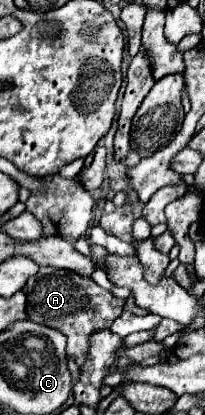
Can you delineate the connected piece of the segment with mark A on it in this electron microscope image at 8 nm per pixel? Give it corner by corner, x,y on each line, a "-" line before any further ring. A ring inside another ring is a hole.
43,266
39,268
37,276
39,280
27,280
25,284
29,320
61,330
67,336
67,354
77,362
77,366
83,366
87,362
89,336
109,328
113,320
123,312
125,300
115,298
109,290
95,286
91,278
83,278
77,272

